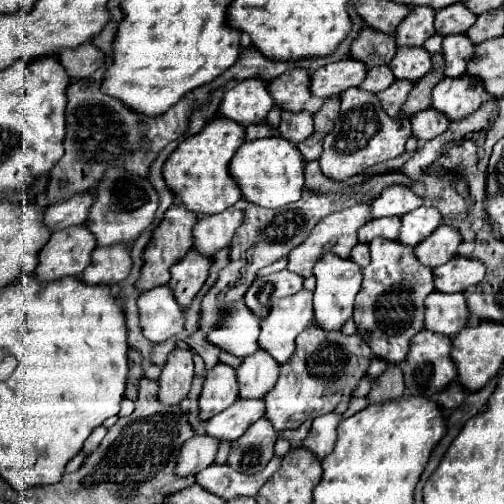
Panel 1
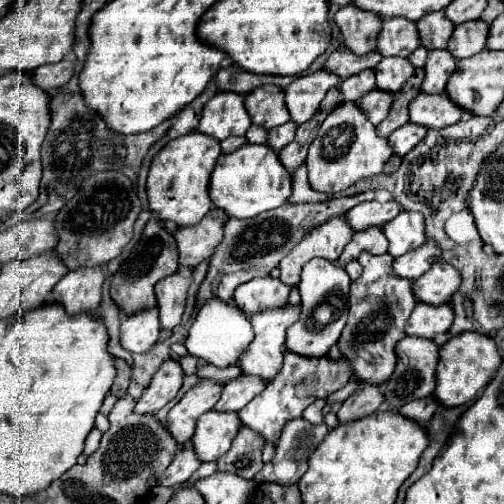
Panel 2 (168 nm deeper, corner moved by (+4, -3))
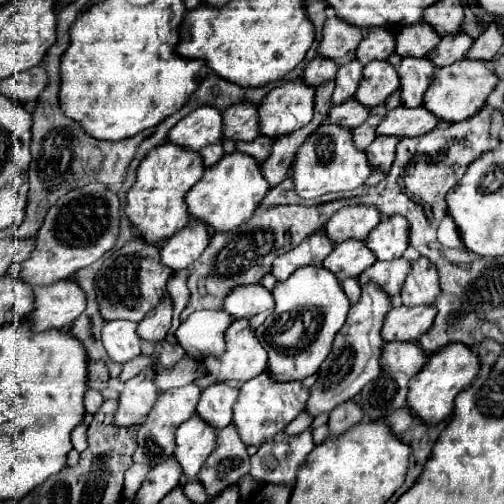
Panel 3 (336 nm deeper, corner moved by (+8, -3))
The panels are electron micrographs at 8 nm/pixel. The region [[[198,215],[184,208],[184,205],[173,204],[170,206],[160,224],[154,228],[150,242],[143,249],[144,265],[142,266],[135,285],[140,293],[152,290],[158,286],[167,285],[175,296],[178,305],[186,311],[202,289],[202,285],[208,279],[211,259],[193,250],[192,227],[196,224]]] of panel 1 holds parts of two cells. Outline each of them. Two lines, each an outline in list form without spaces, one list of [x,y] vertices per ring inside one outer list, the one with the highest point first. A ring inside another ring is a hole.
[[[182,203],[173,204],[166,210],[160,220],[160,224],[152,232],[150,242],[143,249],[144,265],[140,270],[138,280],[135,282],[136,288],[140,293],[147,292],[147,290],[152,290],[152,288],[157,288],[158,286],[167,285],[167,282],[170,281],[171,266],[182,260],[184,255],[190,249],[193,249],[192,227],[196,224],[197,218],[198,215],[184,208]]]
[[[190,249],[182,260],[171,266],[167,286],[172,290],[176,302],[183,311],[190,307],[193,298],[208,279],[210,266],[211,259],[193,249]]]

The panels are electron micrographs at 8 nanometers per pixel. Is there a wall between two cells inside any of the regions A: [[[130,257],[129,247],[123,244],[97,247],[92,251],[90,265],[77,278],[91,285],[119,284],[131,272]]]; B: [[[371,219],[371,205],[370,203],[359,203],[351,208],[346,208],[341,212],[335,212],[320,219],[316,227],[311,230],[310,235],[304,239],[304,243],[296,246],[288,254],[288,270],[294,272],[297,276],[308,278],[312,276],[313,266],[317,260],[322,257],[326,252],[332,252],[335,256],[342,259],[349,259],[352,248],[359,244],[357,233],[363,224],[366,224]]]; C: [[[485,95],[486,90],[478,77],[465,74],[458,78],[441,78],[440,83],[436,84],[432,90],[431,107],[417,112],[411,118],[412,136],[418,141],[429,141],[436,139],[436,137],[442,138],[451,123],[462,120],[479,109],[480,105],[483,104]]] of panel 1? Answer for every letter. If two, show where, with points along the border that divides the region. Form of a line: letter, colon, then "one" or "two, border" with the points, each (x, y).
A: one
B: one
C: two, border (430, 108), (439, 111), (451, 122)

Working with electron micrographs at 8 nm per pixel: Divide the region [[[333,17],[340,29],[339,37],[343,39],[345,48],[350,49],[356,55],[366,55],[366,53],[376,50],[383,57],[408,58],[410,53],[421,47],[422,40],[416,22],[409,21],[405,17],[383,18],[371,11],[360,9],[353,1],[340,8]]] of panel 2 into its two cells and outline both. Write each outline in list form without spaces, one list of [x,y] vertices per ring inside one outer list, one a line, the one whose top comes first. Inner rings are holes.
[[[352,1],[340,8],[333,17],[345,48],[356,55],[366,55],[377,49],[378,35],[383,27],[382,16],[360,9]]]
[[[405,17],[383,18],[383,27],[378,35],[377,53],[383,57],[408,58],[410,53],[421,47],[422,40],[415,21]]]

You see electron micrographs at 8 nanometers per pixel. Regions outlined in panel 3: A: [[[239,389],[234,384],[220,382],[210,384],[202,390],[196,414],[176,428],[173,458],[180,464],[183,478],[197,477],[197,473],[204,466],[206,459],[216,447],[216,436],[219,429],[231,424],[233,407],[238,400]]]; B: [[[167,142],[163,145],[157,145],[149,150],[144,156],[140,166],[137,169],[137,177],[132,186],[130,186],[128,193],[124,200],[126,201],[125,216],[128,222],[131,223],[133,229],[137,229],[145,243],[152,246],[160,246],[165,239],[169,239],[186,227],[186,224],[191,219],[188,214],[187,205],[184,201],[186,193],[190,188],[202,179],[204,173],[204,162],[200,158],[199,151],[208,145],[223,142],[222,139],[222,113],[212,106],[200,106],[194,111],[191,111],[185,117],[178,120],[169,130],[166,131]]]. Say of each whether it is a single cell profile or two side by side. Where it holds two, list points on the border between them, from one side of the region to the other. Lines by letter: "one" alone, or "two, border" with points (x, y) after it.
A: two, border (196, 414), (207, 422), (217, 430)
B: two, border (168, 141), (183, 147), (198, 152)

